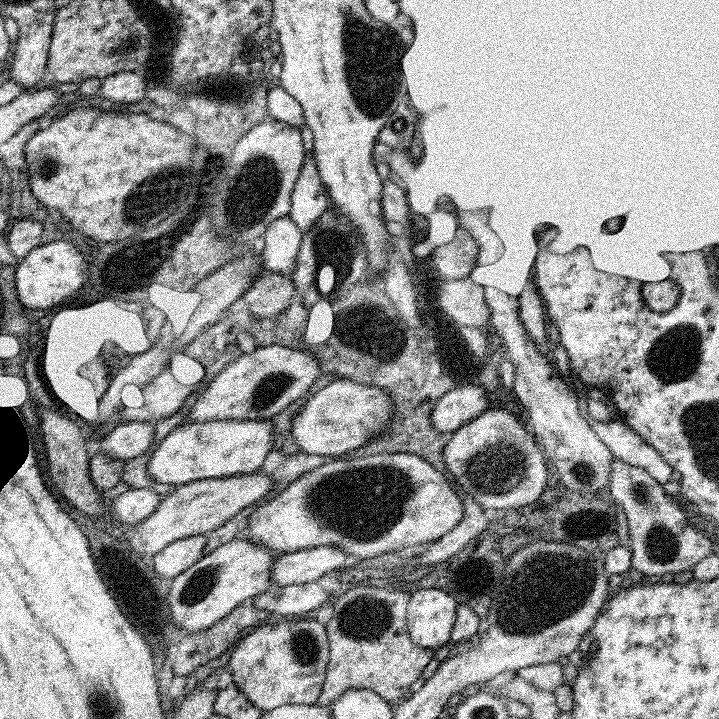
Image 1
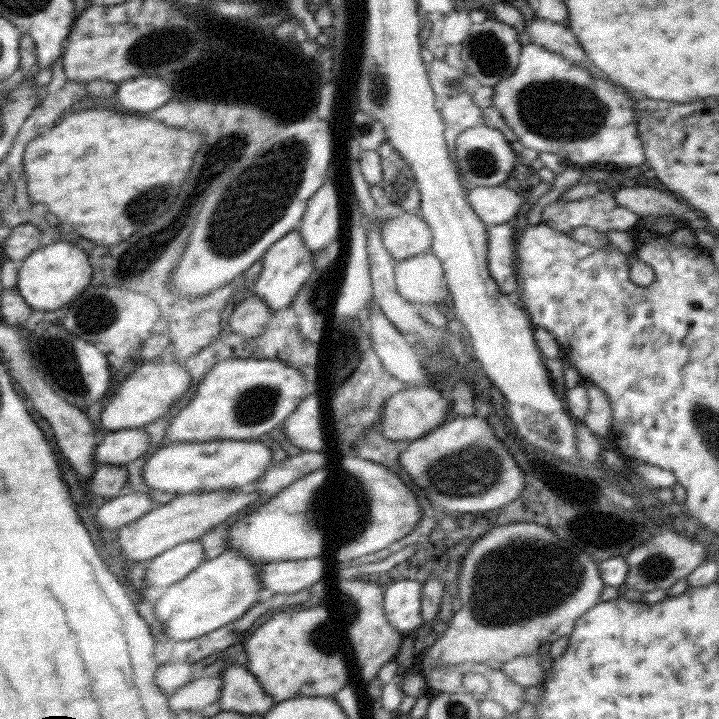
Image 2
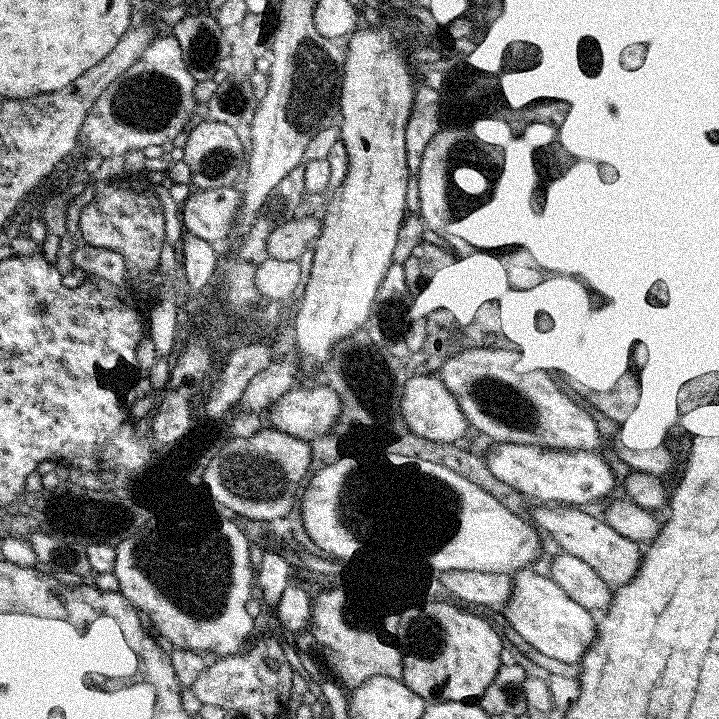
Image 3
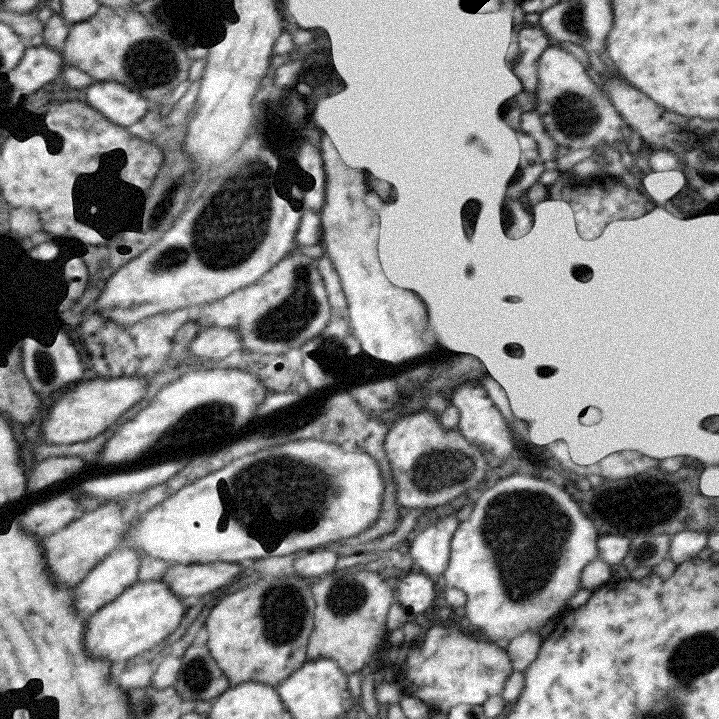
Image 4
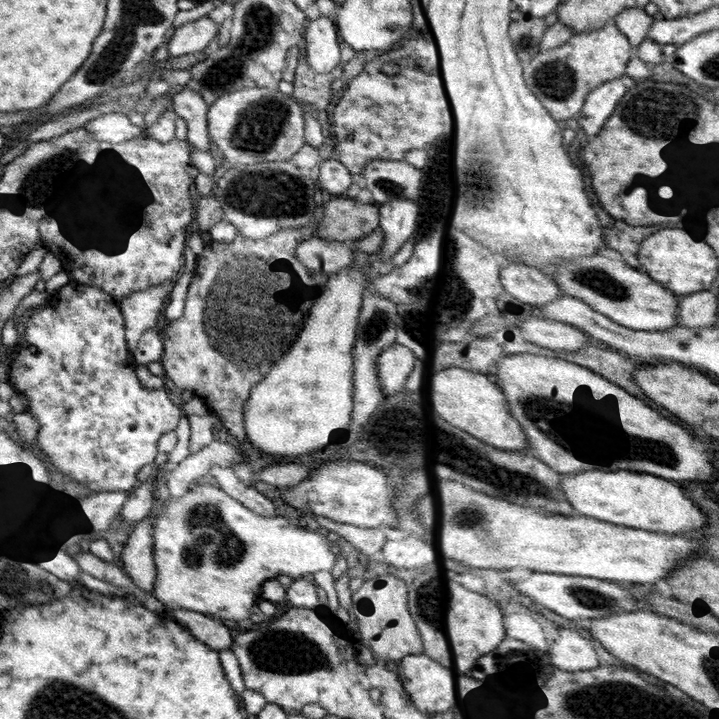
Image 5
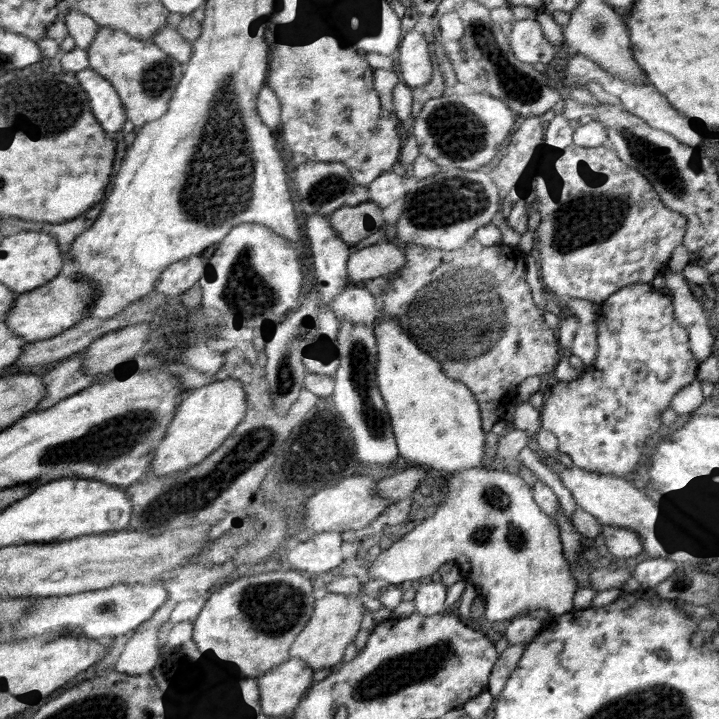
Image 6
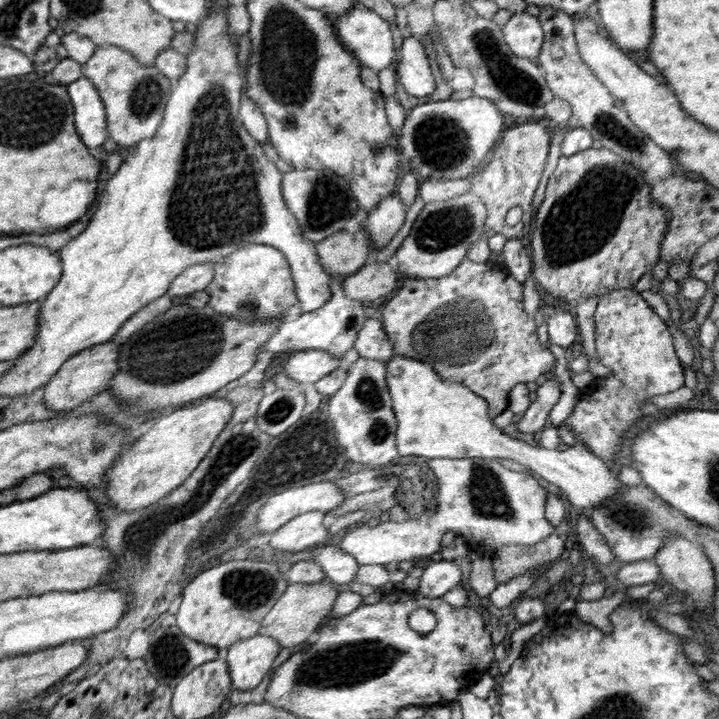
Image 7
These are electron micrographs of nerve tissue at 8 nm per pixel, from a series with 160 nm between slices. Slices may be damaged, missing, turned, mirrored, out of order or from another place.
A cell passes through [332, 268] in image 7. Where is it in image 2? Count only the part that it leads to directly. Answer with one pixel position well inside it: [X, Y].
[407, 236]

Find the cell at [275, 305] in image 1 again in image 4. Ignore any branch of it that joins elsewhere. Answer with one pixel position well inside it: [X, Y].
[212, 346]

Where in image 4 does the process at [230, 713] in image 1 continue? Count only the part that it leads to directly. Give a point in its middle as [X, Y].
[200, 678]

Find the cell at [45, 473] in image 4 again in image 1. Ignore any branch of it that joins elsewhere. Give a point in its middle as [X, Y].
[129, 440]

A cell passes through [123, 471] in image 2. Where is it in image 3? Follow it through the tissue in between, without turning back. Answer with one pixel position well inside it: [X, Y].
[645, 489]

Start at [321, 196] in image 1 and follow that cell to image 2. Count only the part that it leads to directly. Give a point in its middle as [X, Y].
[322, 220]

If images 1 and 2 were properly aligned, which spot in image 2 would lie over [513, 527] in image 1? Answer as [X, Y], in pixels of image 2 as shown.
[500, 528]

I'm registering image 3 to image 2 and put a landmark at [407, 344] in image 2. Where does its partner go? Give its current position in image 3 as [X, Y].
[281, 349]

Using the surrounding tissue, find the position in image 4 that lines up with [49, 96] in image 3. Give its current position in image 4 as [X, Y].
[675, 109]

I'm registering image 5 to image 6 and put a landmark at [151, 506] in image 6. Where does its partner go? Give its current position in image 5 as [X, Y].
[560, 499]

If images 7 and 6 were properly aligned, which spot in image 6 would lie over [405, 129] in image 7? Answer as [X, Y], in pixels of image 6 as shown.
[408, 120]

